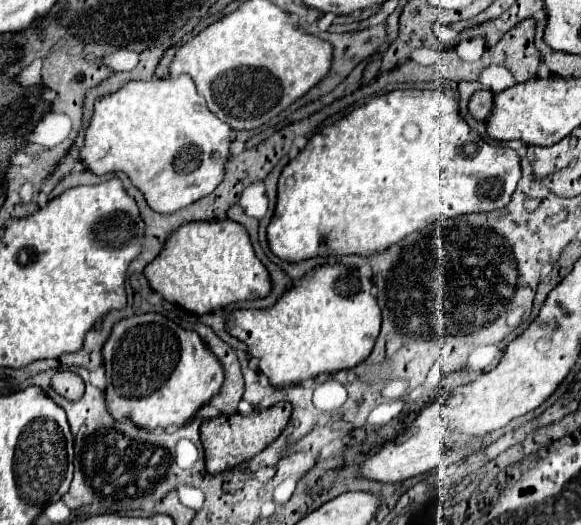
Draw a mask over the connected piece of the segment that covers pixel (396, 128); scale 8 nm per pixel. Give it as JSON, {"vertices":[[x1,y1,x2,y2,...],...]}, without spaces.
{"vertices":[[416,88,392,90,384,96,372,98,370,102,354,108,350,114,346,114,338,122,316,132,308,140,306,148,284,166,280,180,278,180,276,210,274,210,274,216,268,224,268,246,278,258,288,260,288,262,300,262,300,260,308,260,314,256,346,256,346,254,370,256,376,252,384,252,384,248,390,248,392,244,400,242,404,236,408,236,408,234,412,234,412,232,416,232,436,220,446,220,446,218,454,218,454,216,462,216,462,214,504,208,510,202,510,196,516,190,520,176,522,176,520,158,512,148,490,146,476,132,472,132,470,126,460,118,458,94,452,88,444,88,444,90,416,90]]}

